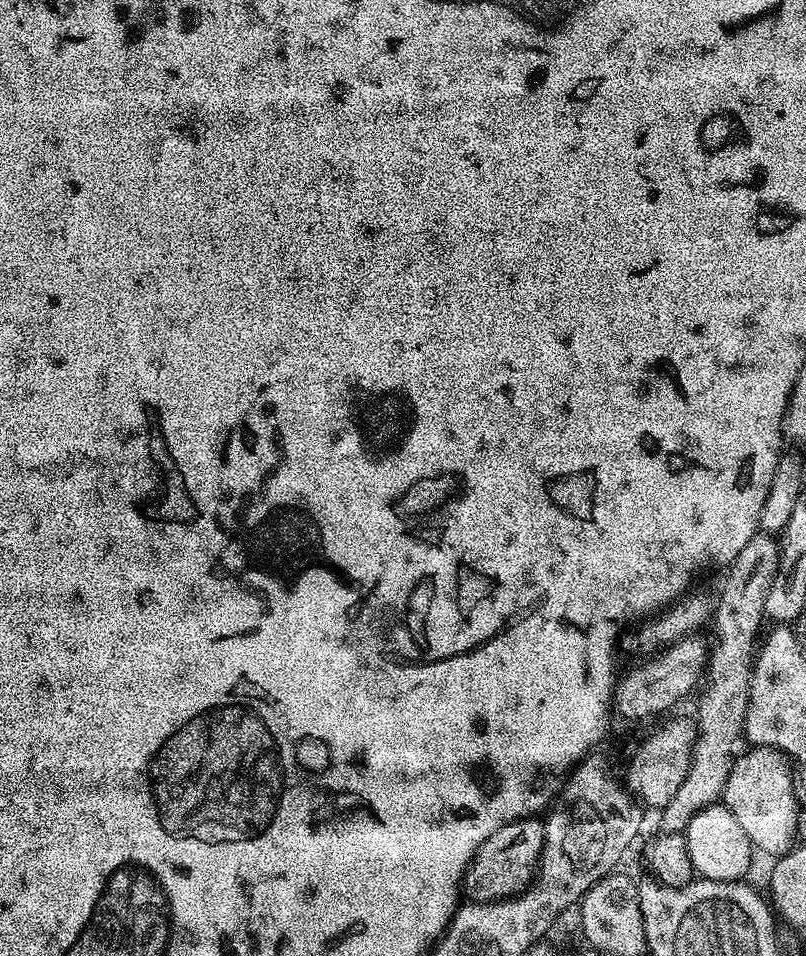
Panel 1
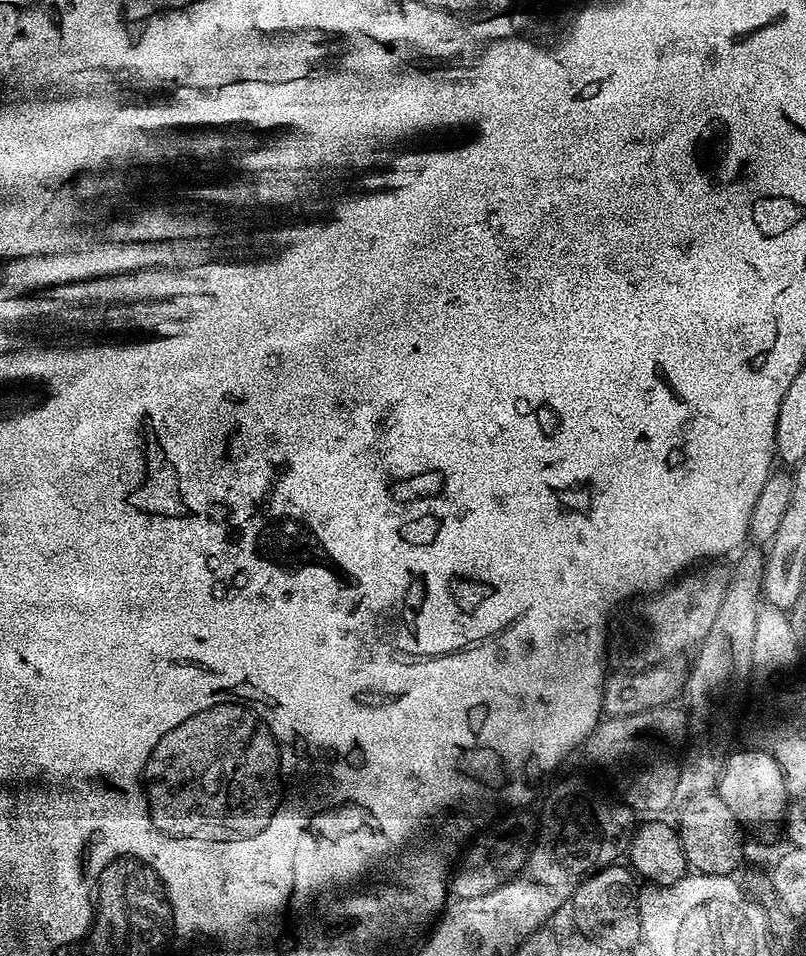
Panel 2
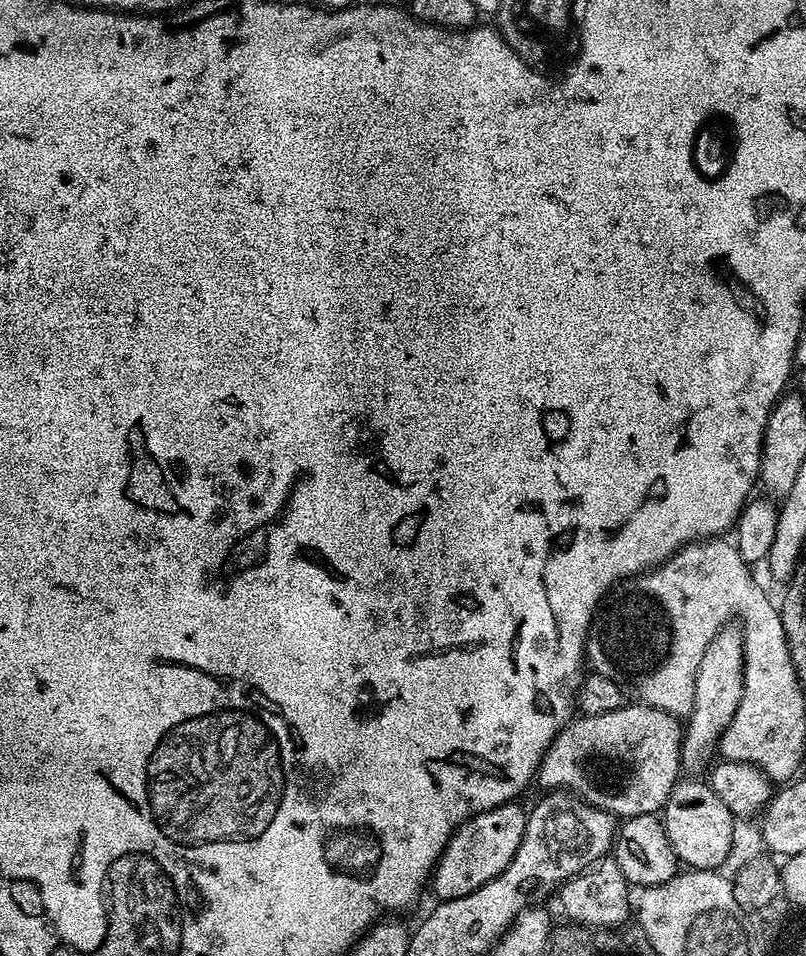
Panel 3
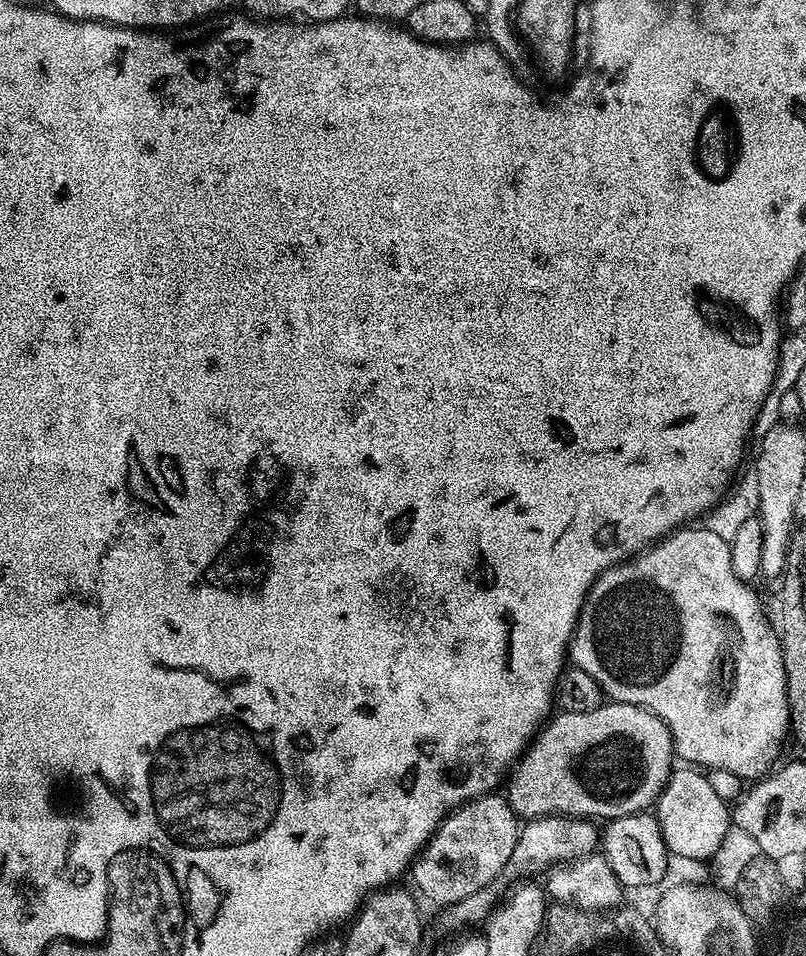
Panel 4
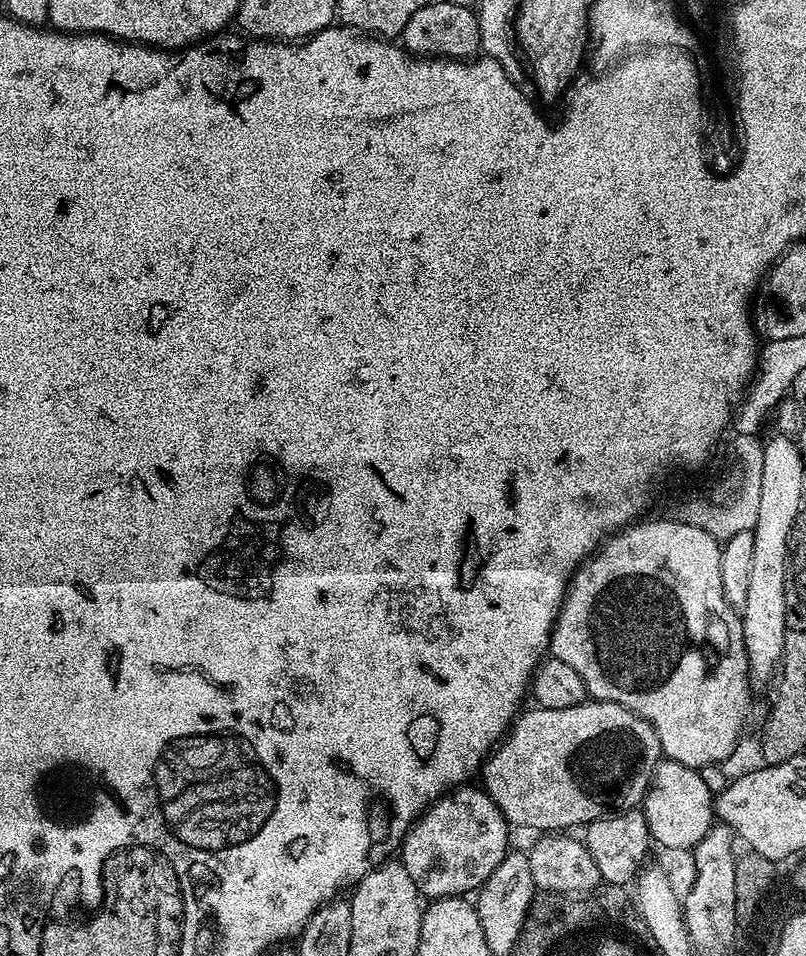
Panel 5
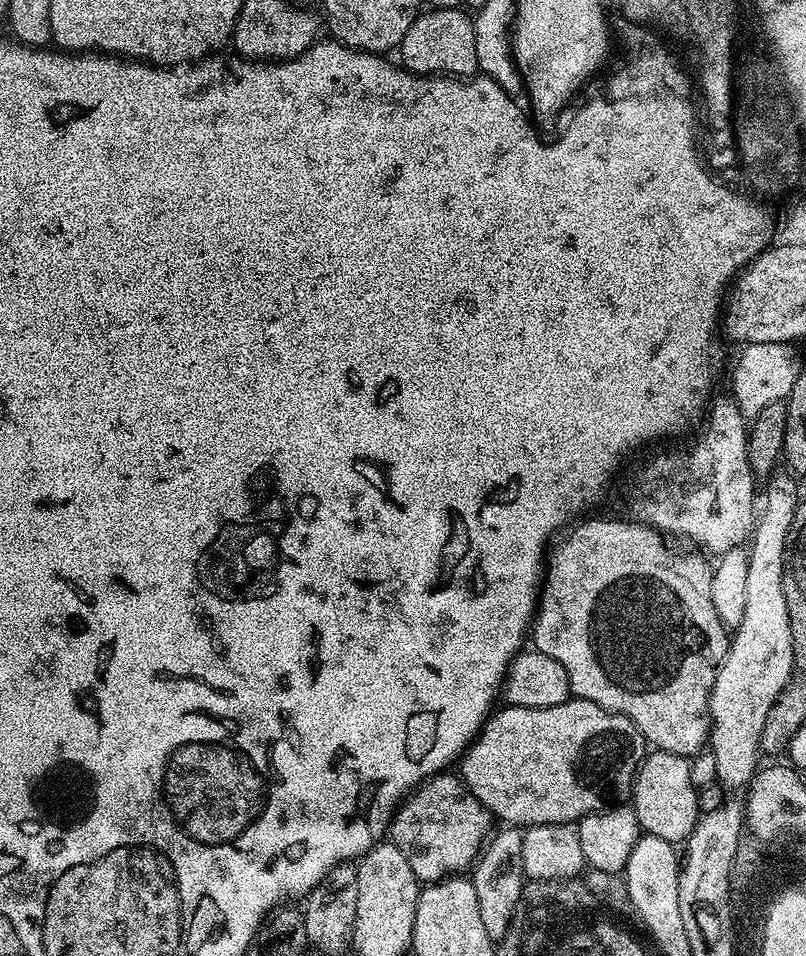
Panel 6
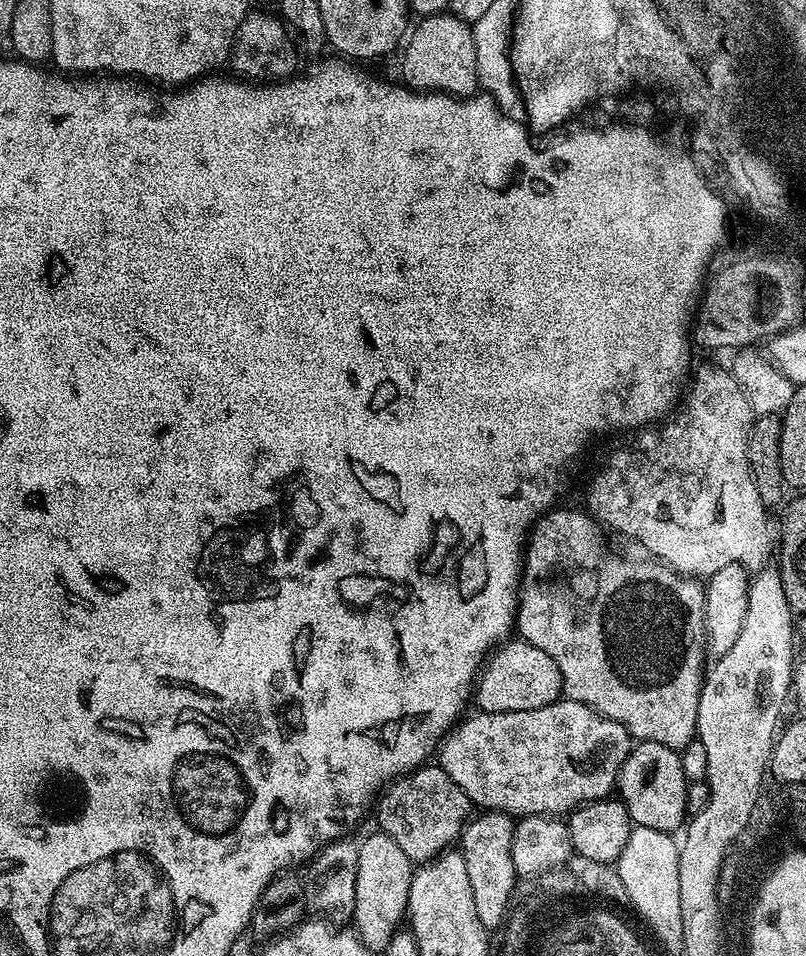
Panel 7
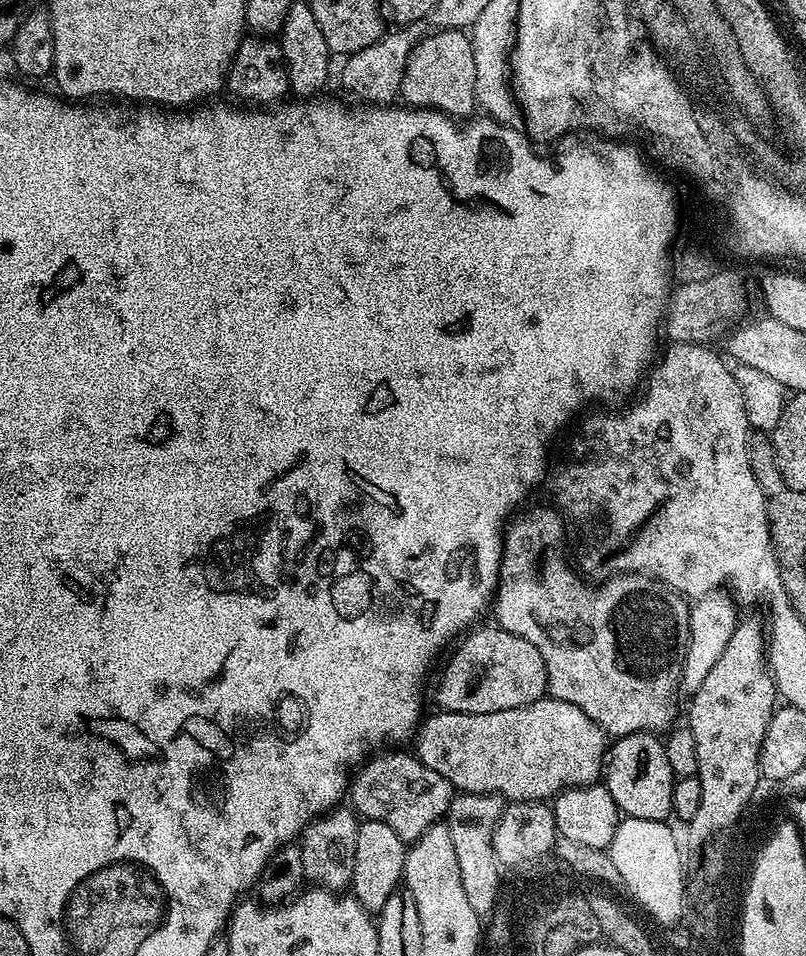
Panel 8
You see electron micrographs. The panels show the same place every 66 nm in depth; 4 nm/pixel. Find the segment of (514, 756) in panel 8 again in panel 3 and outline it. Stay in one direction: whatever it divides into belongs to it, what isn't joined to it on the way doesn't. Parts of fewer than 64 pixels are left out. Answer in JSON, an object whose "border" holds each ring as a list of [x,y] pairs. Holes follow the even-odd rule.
{"border":[[[635,703],[573,719],[556,735],[556,741],[540,761],[538,784],[540,780],[544,790],[570,792],[617,818],[659,813],[682,772],[682,724],[661,708]]]}

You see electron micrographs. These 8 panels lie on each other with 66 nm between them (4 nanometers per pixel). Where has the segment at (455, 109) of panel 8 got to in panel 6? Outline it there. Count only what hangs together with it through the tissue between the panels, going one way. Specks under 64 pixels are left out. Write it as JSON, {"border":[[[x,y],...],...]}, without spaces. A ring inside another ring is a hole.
{"border":[[[432,8],[421,11],[406,30],[398,49],[403,67],[418,76],[471,78],[478,72],[478,49],[475,48],[476,25],[473,17],[460,8]]]}

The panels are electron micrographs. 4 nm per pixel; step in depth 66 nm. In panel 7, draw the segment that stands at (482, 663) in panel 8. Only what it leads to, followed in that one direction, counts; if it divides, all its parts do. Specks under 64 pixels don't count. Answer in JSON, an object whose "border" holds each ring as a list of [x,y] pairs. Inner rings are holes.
{"border":[[[509,638],[483,661],[474,684],[474,704],[476,700],[475,707],[482,712],[538,710],[538,706],[550,706],[561,699],[563,690],[558,666],[546,650],[538,650],[523,638]]]}

